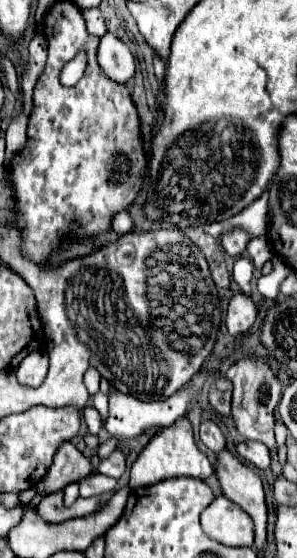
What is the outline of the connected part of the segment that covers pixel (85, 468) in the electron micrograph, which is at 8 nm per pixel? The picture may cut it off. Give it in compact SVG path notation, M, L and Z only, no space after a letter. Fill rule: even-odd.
M70 441L62 443L58 453L54 455L54 463L44 477L42 483L38 483L38 493L54 493L64 489L72 481L80 481L94 473L94 467L90 459L86 459Z

